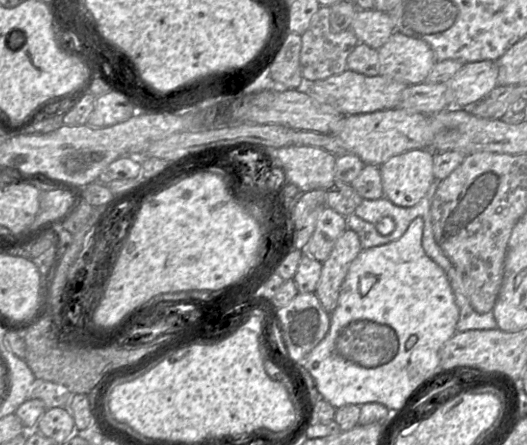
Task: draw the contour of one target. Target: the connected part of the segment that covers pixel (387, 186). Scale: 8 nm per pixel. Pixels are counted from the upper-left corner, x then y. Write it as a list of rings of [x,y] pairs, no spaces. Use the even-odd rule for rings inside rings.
[[[427,149],[409,150],[378,166],[383,197],[399,207],[416,205],[435,179],[433,157]]]

